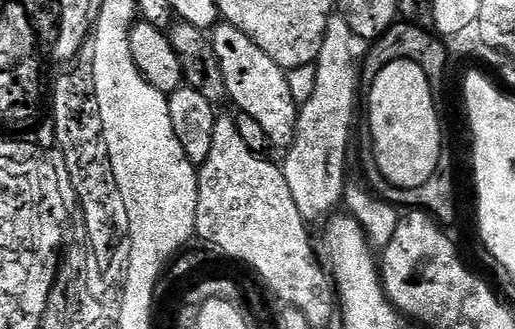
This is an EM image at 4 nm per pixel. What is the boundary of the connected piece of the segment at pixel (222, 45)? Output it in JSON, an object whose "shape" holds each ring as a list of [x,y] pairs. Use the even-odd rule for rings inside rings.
{"shape":[[[220,22],[210,29],[210,46],[219,60],[227,96],[245,115],[259,123],[259,128],[275,144],[290,145],[299,124],[300,105],[293,96],[289,72],[273,57],[228,22]]]}

